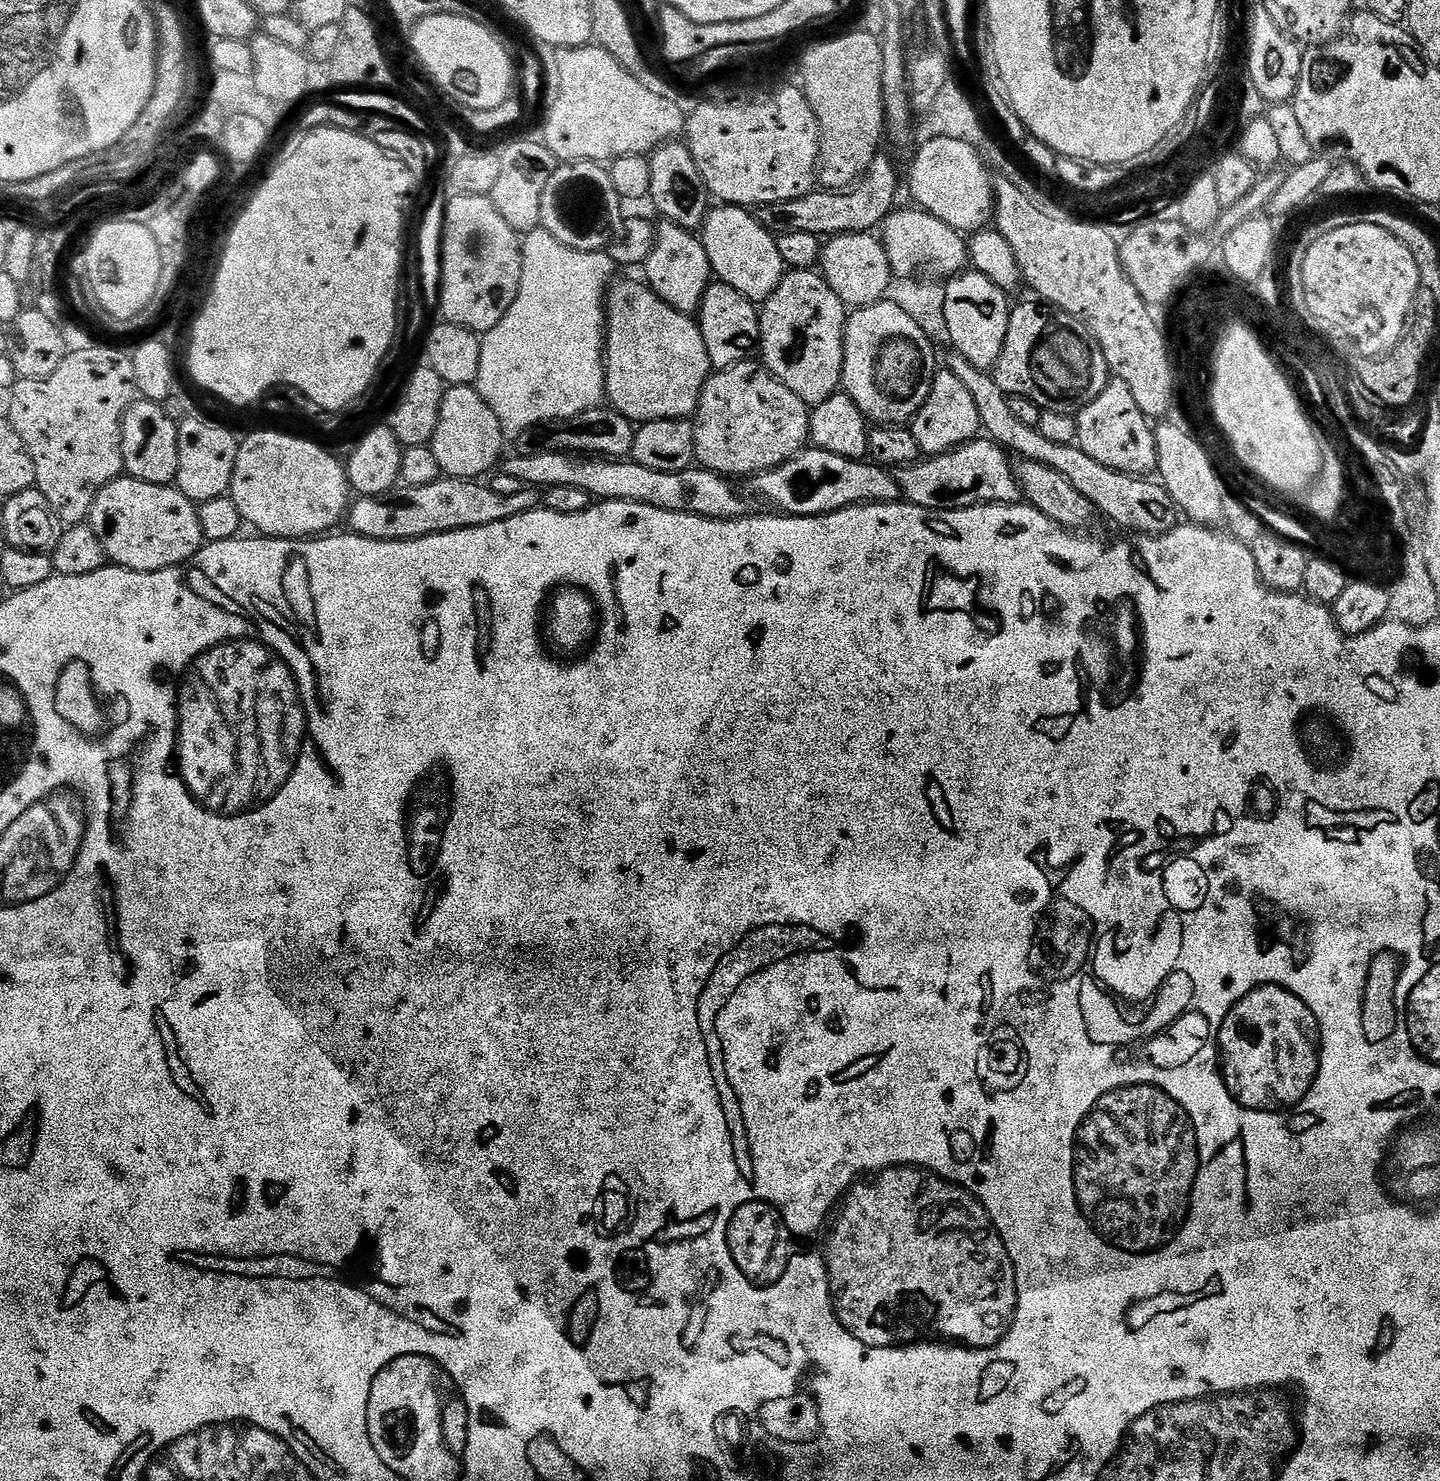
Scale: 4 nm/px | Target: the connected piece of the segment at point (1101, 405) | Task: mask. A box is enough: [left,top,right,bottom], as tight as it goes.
[1075,379,1157,477]

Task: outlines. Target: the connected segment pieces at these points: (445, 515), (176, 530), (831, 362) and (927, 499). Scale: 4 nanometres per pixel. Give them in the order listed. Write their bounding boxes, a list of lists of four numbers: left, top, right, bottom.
[[346,478,541,540],[90,475,206,572],[759,268,849,406],[895,438,1021,510]]

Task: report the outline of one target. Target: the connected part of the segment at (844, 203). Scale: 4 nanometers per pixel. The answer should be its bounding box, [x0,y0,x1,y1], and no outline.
[754,154,902,238]

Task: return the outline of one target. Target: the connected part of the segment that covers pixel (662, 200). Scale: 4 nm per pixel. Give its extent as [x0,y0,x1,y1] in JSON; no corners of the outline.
[648,142,710,232]

